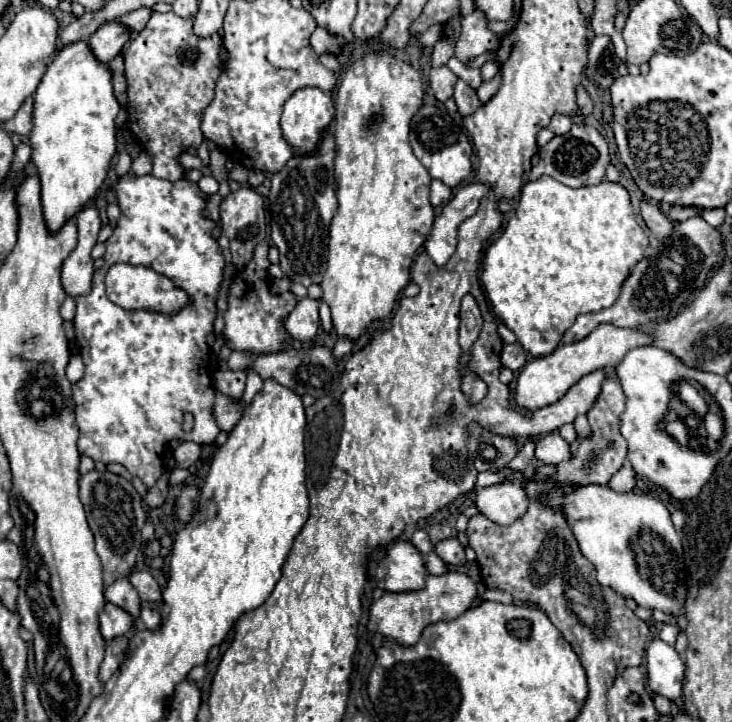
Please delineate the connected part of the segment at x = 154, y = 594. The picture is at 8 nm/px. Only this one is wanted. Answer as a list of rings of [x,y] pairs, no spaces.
[[[135,571],[135,573],[131,573],[131,583],[137,587],[141,601],[151,601],[151,603],[157,603],[157,601],[161,603],[163,601],[159,583],[151,577],[151,573]]]

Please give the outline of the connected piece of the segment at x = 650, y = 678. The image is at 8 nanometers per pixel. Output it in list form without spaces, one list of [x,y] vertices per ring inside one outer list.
[[[655,639],[647,647],[647,685],[655,695],[663,695],[671,701],[681,697],[681,681],[685,675],[685,663],[677,651],[661,639]]]

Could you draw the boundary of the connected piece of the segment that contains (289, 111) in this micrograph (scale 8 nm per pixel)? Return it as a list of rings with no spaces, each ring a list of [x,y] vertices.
[[[303,87],[297,89],[283,107],[281,115],[281,129],[285,139],[293,145],[295,153],[315,153],[325,129],[331,125],[335,119],[335,107],[333,107],[333,97],[327,91],[321,91],[317,87]]]

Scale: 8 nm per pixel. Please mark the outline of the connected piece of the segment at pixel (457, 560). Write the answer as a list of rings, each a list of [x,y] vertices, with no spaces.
[[[451,537],[451,539],[443,539],[439,543],[435,543],[435,553],[447,563],[447,565],[463,565],[465,563],[465,553],[461,543]]]

